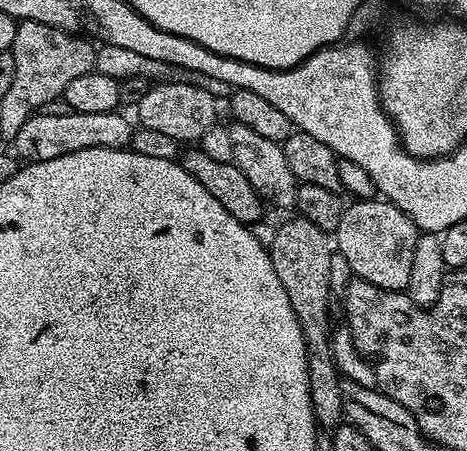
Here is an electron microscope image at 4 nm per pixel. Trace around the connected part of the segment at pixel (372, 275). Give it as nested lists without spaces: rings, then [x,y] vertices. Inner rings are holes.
[[[372,199],[370,201],[355,201],[344,208],[341,223],[333,234],[334,244],[337,246],[338,256],[344,257],[352,274],[360,281],[368,281],[382,289],[406,290],[409,274],[413,267],[413,250],[417,247],[417,239],[421,230],[401,211],[393,202],[386,199]]]

